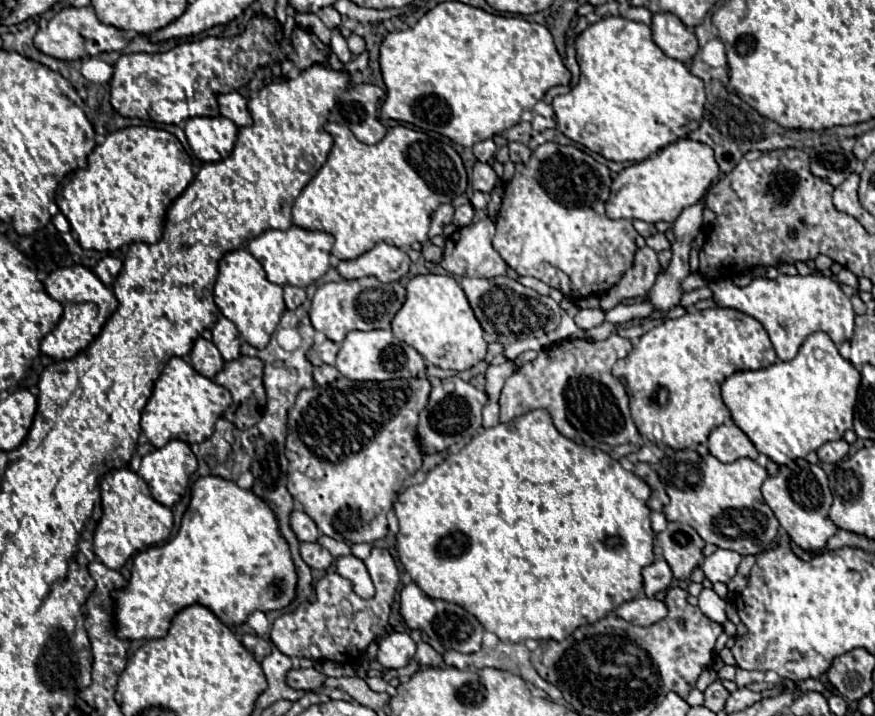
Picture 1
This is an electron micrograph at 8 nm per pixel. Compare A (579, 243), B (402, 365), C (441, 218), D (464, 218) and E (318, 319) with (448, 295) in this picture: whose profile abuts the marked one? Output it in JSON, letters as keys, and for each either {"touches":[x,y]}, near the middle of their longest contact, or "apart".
{"A":"apart","B":{"touches":[409,345]},"C":"apart","D":"apart","E":{"touches":[400,306]}}

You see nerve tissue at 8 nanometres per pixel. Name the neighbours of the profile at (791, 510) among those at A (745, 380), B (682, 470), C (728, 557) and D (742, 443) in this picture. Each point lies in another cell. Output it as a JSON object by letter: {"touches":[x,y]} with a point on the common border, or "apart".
{"A":{"touches":[791,460]},"B":{"touches":[762,493]},"C":"apart","D":"apart"}

